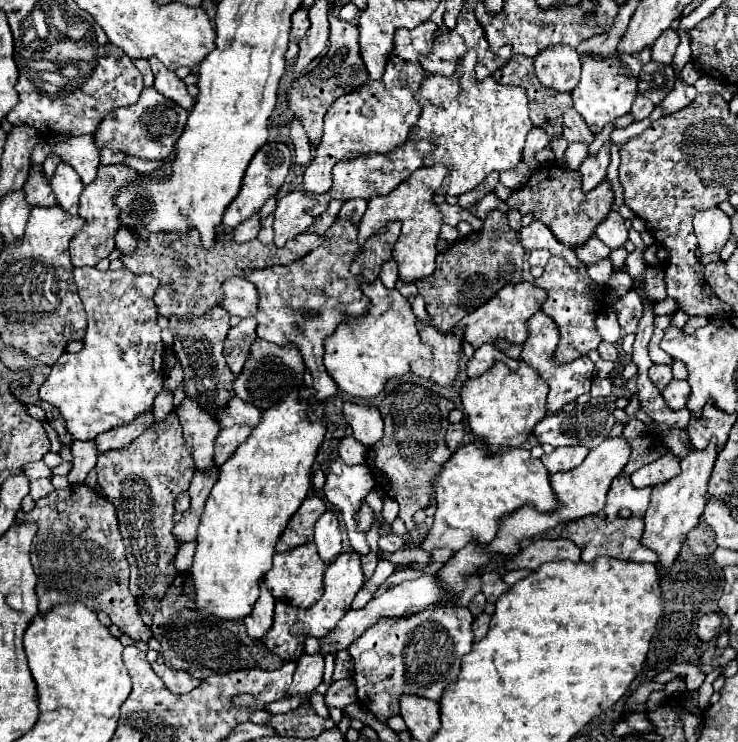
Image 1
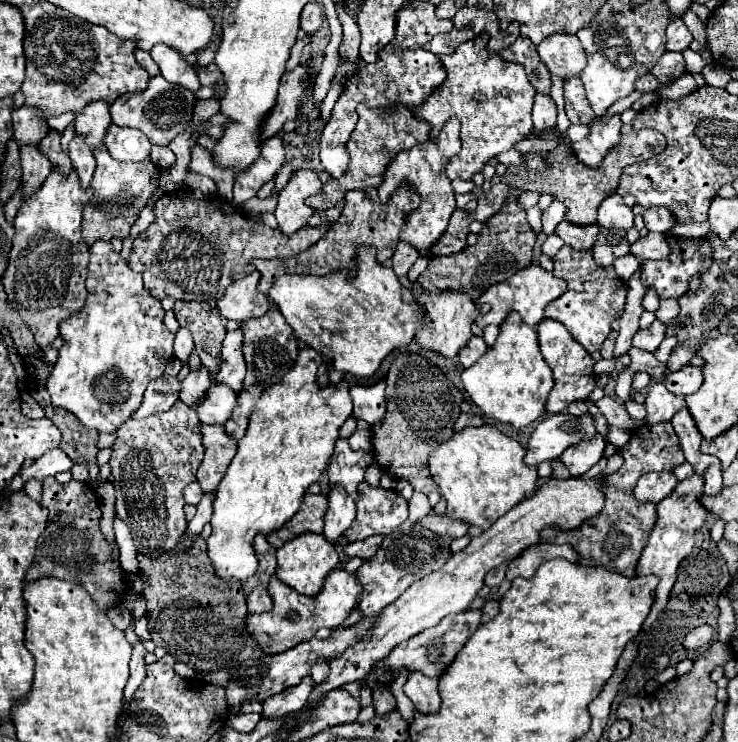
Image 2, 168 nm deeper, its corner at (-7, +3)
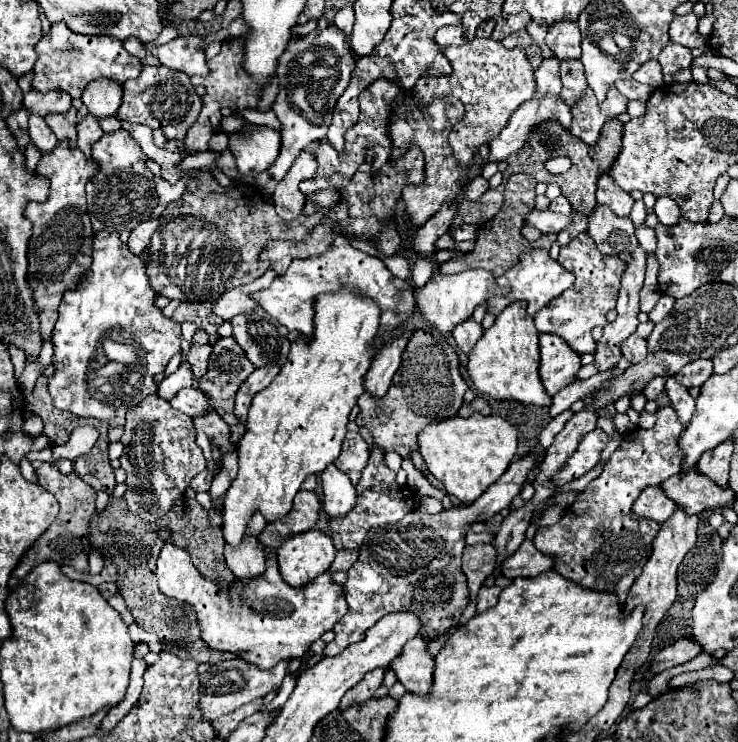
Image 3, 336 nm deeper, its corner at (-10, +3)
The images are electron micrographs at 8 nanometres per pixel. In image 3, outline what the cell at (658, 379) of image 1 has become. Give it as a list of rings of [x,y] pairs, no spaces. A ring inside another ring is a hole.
[[[630,334],[624,342],[622,342],[622,356],[628,362],[640,362],[646,358],[646,340],[638,334]]]

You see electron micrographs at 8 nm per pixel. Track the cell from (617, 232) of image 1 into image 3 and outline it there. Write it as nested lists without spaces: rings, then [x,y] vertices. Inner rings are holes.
[[[606,172],[600,174],[600,178],[598,178],[596,200],[598,200],[598,204],[608,204],[614,210],[614,214],[618,214],[618,216],[628,216],[630,208],[634,204],[634,198],[628,192],[624,192]]]

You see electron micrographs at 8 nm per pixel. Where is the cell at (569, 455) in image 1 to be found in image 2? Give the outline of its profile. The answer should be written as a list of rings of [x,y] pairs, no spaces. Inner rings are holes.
[[[597,434],[591,440],[583,440],[583,442],[571,446],[571,450],[565,450],[559,458],[573,476],[581,476],[601,460],[603,448],[605,448],[605,442]]]

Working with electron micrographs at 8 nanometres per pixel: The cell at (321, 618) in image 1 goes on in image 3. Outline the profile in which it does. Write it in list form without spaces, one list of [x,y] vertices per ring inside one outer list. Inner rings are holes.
[[[166,544],[162,548],[156,566],[160,592],[194,608],[200,636],[206,646],[218,652],[232,652],[236,658],[250,662],[260,670],[274,668],[280,660],[302,658],[310,644],[324,632],[332,630],[338,618],[348,612],[342,586],[334,584],[328,572],[302,588],[292,588],[282,580],[276,552],[270,548],[266,548],[264,574],[250,582],[214,582],[202,576],[192,564],[190,554],[174,544]]]

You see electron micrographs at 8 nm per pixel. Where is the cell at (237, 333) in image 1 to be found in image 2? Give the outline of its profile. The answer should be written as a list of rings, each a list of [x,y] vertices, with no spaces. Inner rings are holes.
[[[241,330],[227,332],[223,340],[223,350],[221,350],[221,364],[219,364],[219,374],[217,380],[235,392],[243,388],[243,378],[245,378],[245,360],[243,360],[243,334]]]

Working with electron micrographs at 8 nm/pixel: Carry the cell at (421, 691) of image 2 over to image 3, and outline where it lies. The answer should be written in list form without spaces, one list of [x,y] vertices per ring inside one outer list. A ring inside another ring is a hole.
[[[416,636],[402,648],[402,654],[394,658],[390,668],[396,672],[398,680],[404,684],[408,692],[426,694],[432,686],[434,674],[434,658],[428,652],[428,644],[424,638]]]

